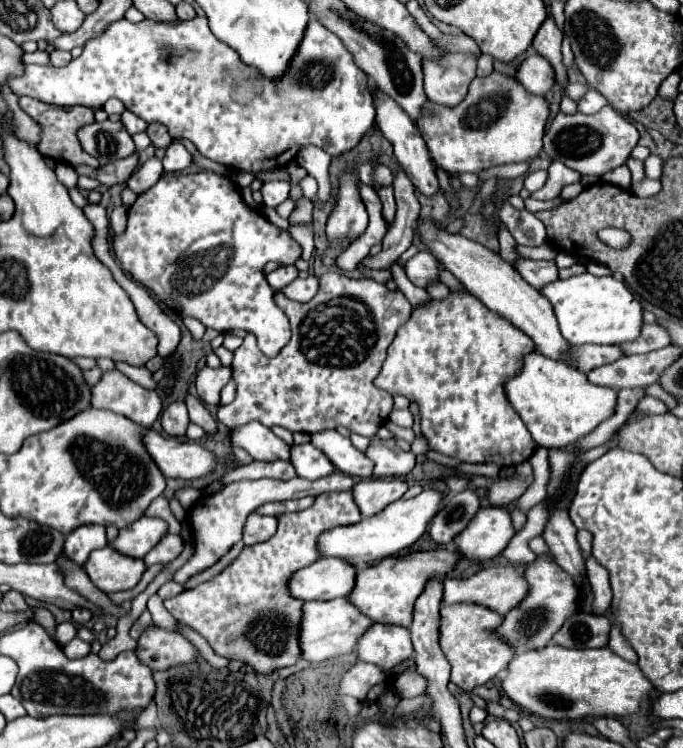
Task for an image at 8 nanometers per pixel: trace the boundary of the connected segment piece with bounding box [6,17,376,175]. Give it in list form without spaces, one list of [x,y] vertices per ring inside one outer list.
[[[206,17],[172,23],[144,19],[136,25],[123,18],[110,23],[98,37],[90,39],[84,45],[84,53],[66,67],[24,65],[24,73],[20,77],[8,77],[6,85],[18,97],[30,95],[38,101],[64,107],[86,105],[100,109],[108,99],[118,97],[128,111],[144,121],[164,123],[172,137],[188,139],[202,157],[252,175],[288,165],[302,145],[316,145],[330,155],[350,151],[374,127],[376,115],[366,75],[354,67],[354,61],[346,55],[346,47],[342,47],[342,43],[338,43],[338,39],[334,39],[316,19],[308,21],[286,73],[274,81],[256,71],[256,67],[242,63],[232,47],[216,39]]]

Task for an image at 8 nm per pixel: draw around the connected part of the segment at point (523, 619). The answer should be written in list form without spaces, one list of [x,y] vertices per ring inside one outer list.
[[[548,555],[538,557],[534,563],[526,565],[526,579],[530,585],[528,597],[522,605],[510,611],[498,627],[498,633],[514,647],[514,651],[540,649],[552,645],[554,631],[558,631],[558,627],[562,627],[562,623],[578,611],[578,591],[574,587],[574,581]]]

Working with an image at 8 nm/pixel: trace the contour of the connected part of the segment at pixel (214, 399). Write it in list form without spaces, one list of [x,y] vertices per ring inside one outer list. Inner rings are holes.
[[[204,367],[202,371],[196,373],[196,381],[194,381],[198,389],[198,397],[208,405],[220,405],[220,391],[230,381],[230,377],[232,377],[230,367],[220,367],[220,369]]]

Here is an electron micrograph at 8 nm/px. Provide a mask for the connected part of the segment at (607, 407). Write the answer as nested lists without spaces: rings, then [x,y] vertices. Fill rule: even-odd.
[[[530,353],[516,379],[506,383],[506,395],[520,413],[524,425],[540,447],[566,447],[580,437],[592,433],[602,421],[614,415],[618,391],[610,387],[590,385],[586,375],[566,363]]]

